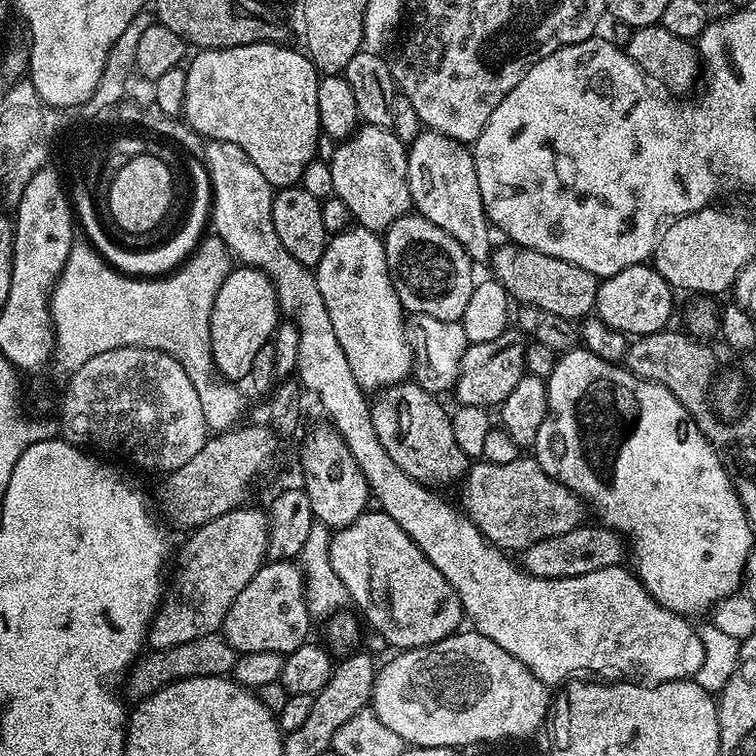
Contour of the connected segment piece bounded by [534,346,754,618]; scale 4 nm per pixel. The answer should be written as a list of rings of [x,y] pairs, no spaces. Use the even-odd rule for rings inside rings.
[[[573,346],[569,348],[568,351],[559,353],[556,358],[554,370],[552,373],[550,373],[550,375],[548,375],[546,383],[548,385],[548,409],[546,410],[546,418],[542,422],[542,427],[538,429],[538,438],[536,439],[534,445],[534,459],[542,466],[542,470],[546,470],[546,474],[550,474],[550,478],[554,478],[558,482],[565,484],[566,487],[571,490],[571,492],[575,492],[576,495],[584,501],[585,505],[587,505],[591,511],[593,508],[593,510],[596,511],[597,518],[600,519],[597,521],[599,521],[603,527],[613,528],[613,530],[620,533],[620,535],[624,537],[627,547],[630,549],[630,564],[632,560],[633,565],[631,564],[631,567],[634,569],[634,575],[636,575],[636,577],[638,577],[644,584],[644,589],[648,591],[648,593],[650,593],[658,601],[658,603],[663,606],[663,608],[670,610],[671,612],[677,612],[678,615],[685,618],[692,618],[692,615],[694,615],[695,612],[705,611],[704,613],[707,613],[709,609],[718,603],[719,600],[724,600],[728,596],[737,595],[737,593],[739,593],[742,588],[744,567],[748,561],[748,555],[750,554],[750,550],[754,547],[754,540],[752,540],[752,536],[754,536],[754,530],[746,518],[746,510],[742,506],[742,502],[736,493],[736,484],[734,483],[733,477],[730,475],[730,472],[730,477],[728,477],[728,472],[726,469],[724,469],[724,464],[722,461],[720,461],[719,454],[716,453],[719,451],[717,451],[714,445],[706,438],[706,434],[702,434],[702,430],[698,430],[698,426],[695,422],[693,422],[692,417],[689,416],[686,406],[682,406],[682,402],[678,402],[678,398],[674,398],[674,394],[670,394],[670,390],[666,390],[666,386],[662,386],[653,380],[643,380],[641,376],[635,376],[632,372],[629,372],[627,367],[621,366],[620,364],[611,364],[602,358],[598,358],[594,354],[590,354],[584,349],[583,346]]]

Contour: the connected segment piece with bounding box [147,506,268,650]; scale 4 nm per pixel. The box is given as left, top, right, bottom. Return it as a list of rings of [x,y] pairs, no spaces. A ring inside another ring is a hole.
[[[241,506],[232,512],[222,514],[222,518],[214,518],[210,522],[201,524],[191,533],[192,536],[184,544],[180,552],[180,565],[176,568],[176,577],[171,577],[170,591],[165,595],[159,612],[152,620],[148,630],[147,643],[153,649],[173,648],[182,646],[182,642],[194,642],[194,638],[202,638],[202,634],[220,632],[224,627],[224,619],[234,606],[234,598],[242,594],[242,589],[250,578],[266,562],[268,556],[268,518],[263,511],[256,508]]]

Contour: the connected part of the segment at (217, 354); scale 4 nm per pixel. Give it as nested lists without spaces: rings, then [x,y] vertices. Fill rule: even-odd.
[[[233,267],[226,282],[222,282],[222,290],[218,290],[218,298],[214,298],[212,317],[206,325],[217,373],[225,380],[243,381],[258,350],[262,350],[262,346],[269,344],[275,337],[276,325],[281,319],[280,304],[276,301],[271,278],[257,268]]]

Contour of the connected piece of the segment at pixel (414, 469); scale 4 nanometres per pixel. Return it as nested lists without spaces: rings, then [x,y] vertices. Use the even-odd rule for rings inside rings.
[[[401,382],[377,391],[371,401],[374,431],[378,434],[378,442],[382,442],[386,454],[394,458],[394,466],[410,474],[410,478],[414,478],[418,483],[429,486],[452,484],[455,480],[456,483],[463,481],[464,474],[470,467],[470,457],[462,454],[458,442],[454,439],[454,426],[449,409],[444,409],[436,400],[439,399],[433,393],[422,390],[414,382]]]

